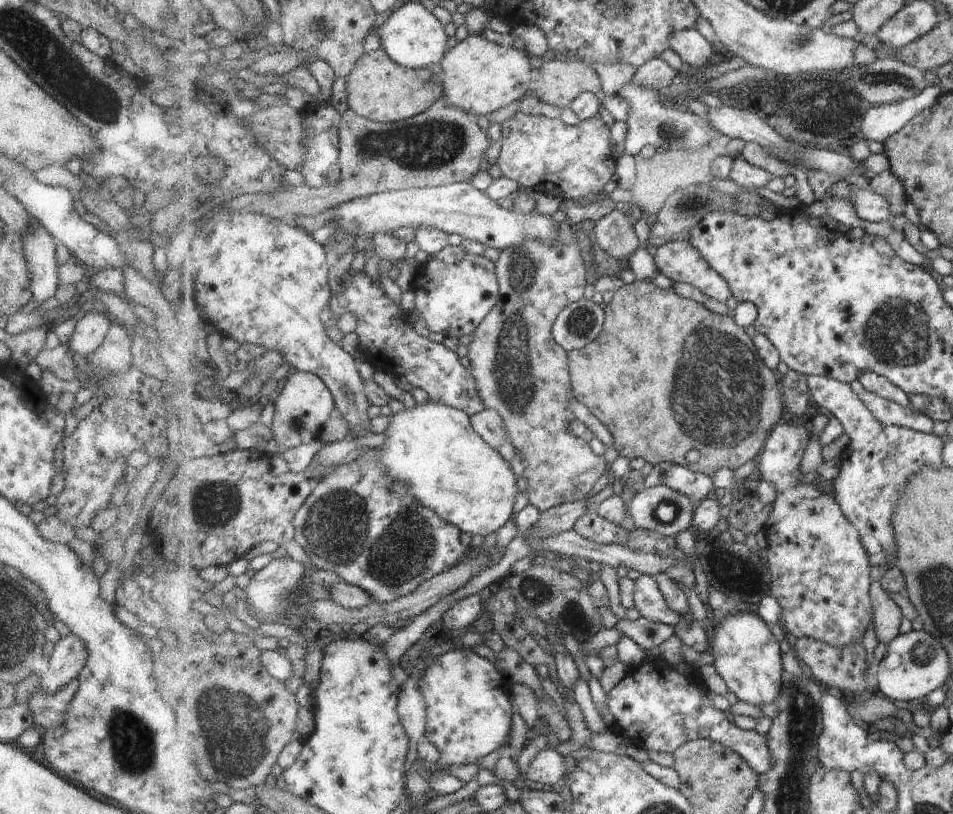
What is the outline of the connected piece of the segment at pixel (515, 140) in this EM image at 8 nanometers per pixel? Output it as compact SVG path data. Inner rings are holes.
M519 111L503 123L502 146L497 164L503 177L515 180L521 186L532 188L535 192L557 192L560 199L579 200L582 206L583 197L603 192L603 188L616 176L617 160L611 148L610 125L611 120L601 113L576 126L567 126L559 119Z

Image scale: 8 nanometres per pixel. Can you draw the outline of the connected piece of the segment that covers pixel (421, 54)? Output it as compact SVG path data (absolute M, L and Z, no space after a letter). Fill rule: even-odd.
M407 2L377 28L376 32L381 38L382 49L394 62L409 69L429 69L432 64L441 64L450 51L447 48L449 36L445 34L444 27L420 2Z

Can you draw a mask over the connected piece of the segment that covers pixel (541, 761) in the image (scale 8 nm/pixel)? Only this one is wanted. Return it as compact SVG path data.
M553 748L540 751L526 768L523 777L547 786L560 785L565 776L565 758Z

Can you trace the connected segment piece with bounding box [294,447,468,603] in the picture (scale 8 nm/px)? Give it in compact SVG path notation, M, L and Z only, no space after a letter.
M358 448L349 464L339 464L323 480L311 482L313 493L294 520L294 542L302 547L313 567L334 571L340 581L367 590L374 601L391 603L411 595L426 581L458 566L468 551L461 542L459 528L445 522L435 510L423 506L405 482L393 480L389 470L379 462L378 448Z

